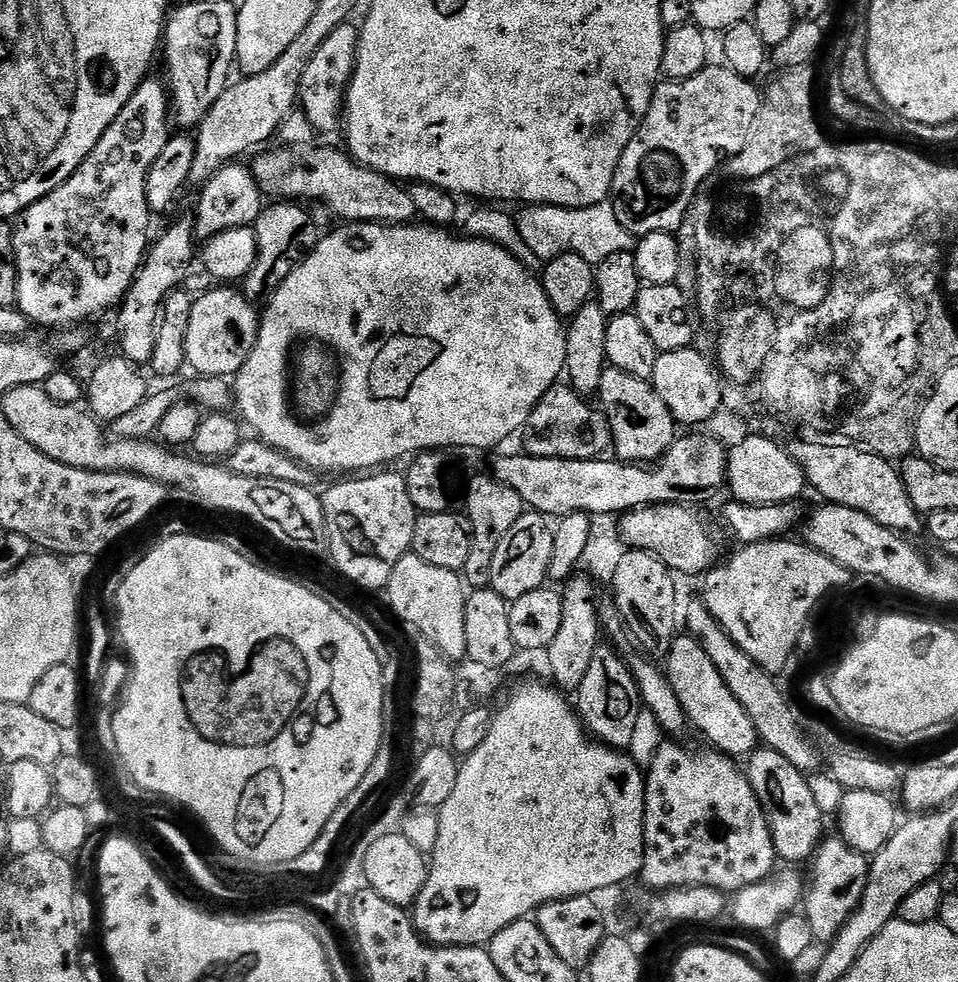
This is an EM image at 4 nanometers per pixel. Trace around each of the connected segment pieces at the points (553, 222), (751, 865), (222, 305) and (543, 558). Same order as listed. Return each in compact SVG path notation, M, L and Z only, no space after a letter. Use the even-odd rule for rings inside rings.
M611 199L596 203L592 207L564 208L552 205L529 205L517 217L517 224L525 239L538 258L545 262L561 257L562 254L577 253L594 266L616 253L635 253L639 237L626 230L618 220Z
M664 742L661 743L658 754L654 756L654 762L647 767L646 783L644 786L644 869L640 871L639 879L644 880L648 890L655 890L657 893L675 890L677 888L713 888L725 894L734 894L746 886L754 886L760 880L767 880L773 875L778 864L776 846L772 831L768 825L768 815L764 813L764 805L756 791L752 789L751 782L748 781L747 771L740 768L735 759L725 756L723 752L709 750L707 747L696 749L687 748L684 742Z
M232 286L212 287L216 288L193 299L189 329L185 336L185 358L187 367L193 368L197 377L232 378L244 369L258 342L262 316L257 305L244 297L243 291L236 289L235 292Z
M525 511L523 516L512 527L507 540L503 540L494 554L492 567L492 591L498 593L503 600L514 601L522 598L522 594L530 594L530 590L545 587L549 579L548 571L554 554L554 528L549 517L539 512ZM550 524L550 525L548 525Z

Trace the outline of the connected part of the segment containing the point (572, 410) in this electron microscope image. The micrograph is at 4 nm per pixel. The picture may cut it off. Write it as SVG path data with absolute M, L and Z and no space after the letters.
M571 386L551 388L532 411L526 425L528 437L524 444L528 447L525 448L527 455L567 460L594 460L603 457L607 453L604 451L613 447L612 427L608 424L607 415L595 403L587 404L584 400L587 399Z

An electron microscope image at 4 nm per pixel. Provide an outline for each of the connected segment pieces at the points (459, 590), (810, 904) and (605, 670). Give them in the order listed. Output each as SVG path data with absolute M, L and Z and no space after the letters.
M414 554L401 558L398 566L394 566L394 574L390 574L390 582L386 589L388 604L392 612L400 620L405 620L421 636L430 638L434 646L449 661L464 660L466 650L466 595L465 581L461 573L442 570L439 566L430 566L430 562L422 562Z
M843 838L835 839L825 839L811 861L813 880L811 876L810 887L802 905L803 915L812 931L812 939L816 942L831 942L839 936L855 916L868 886L869 857L851 848Z
M607 646L596 648L594 658L590 658L590 670L586 670L580 691L575 693L574 707L585 729L599 743L617 750L628 749L630 738L634 738L634 725L638 722L642 701L627 659Z

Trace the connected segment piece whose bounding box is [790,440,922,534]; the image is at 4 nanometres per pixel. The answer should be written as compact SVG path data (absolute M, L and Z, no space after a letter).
M800 440L796 445L791 445L792 457L799 462L804 470L807 483L821 496L821 501L830 504L841 504L844 508L858 510L874 522L892 529L893 532L901 534L912 534L922 528L922 516L916 507L910 502L910 494L906 494L903 475L898 471L897 465L890 460L884 460L874 452L869 452L860 446L853 446L848 442L836 442L840 444L807 444Z

